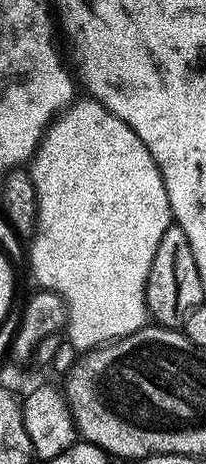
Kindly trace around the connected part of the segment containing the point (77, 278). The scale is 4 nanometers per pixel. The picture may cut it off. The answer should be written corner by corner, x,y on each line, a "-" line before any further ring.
79,97
43,132
43,140
30,160
29,174
39,202
31,251
29,247
31,271
42,290
63,298
67,307
66,342
72,343
76,352
86,353
141,330
149,319
149,269
161,237
173,226
163,174
145,149
145,141
97,100

